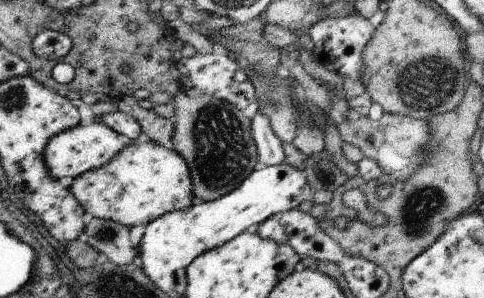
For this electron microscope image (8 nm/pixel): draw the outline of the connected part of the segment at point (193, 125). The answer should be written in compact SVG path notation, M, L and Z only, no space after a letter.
M182 89L173 98L172 149L182 155L189 167L195 197L209 202L234 192L255 169L259 169L253 122L230 102L196 90Z

